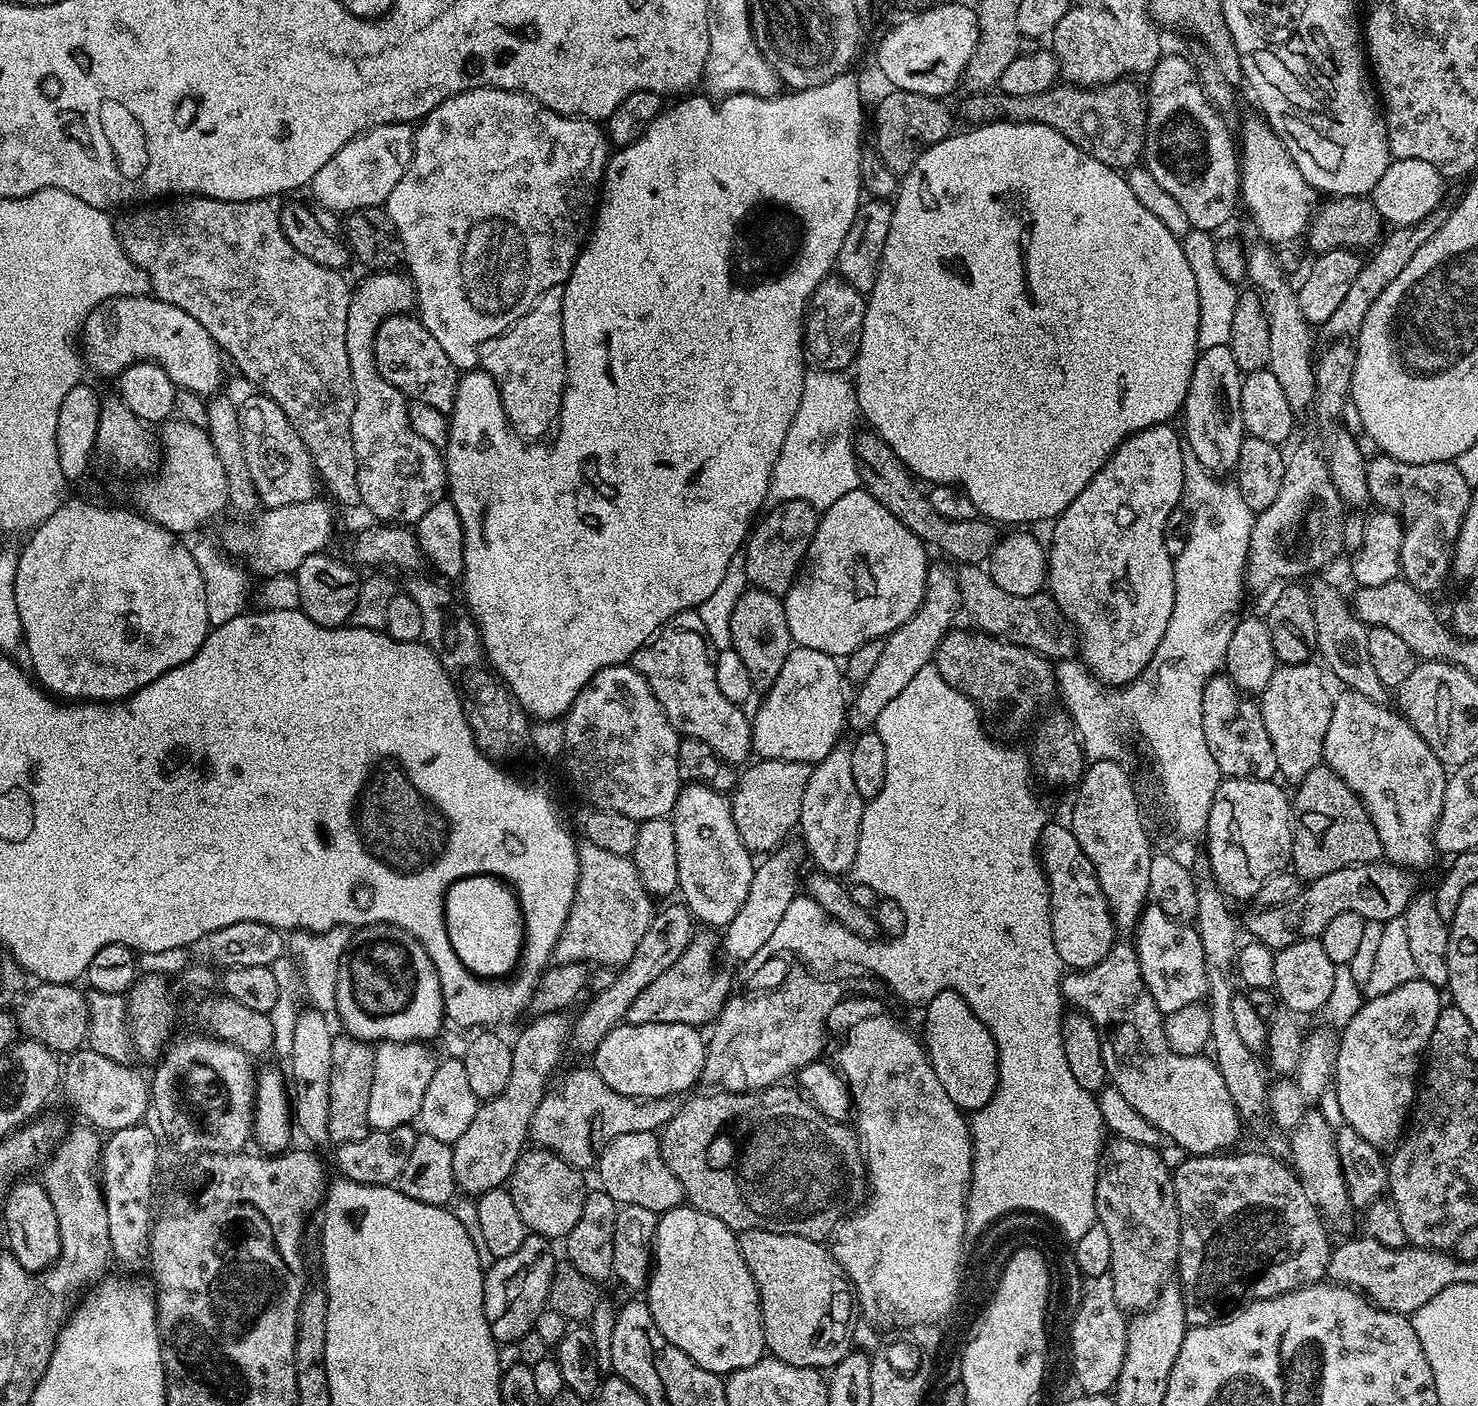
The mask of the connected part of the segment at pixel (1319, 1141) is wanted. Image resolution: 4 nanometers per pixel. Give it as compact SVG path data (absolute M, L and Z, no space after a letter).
M1310 1110L1302 1118L1299 1126L1291 1129L1290 1139L1290 1160L1296 1174L1304 1183L1308 1197L1315 1202L1316 1207L1329 1221L1342 1219L1344 1211L1349 1211L1352 1208L1352 1200L1348 1196L1342 1162L1338 1158L1334 1129L1327 1124L1326 1118L1319 1110Z

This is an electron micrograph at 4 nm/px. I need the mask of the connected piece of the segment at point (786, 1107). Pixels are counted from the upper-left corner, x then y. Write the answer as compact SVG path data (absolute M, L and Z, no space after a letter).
M773 1086L761 1088L759 1091L727 1092L723 1090L708 1090L705 1096L696 1096L688 1100L668 1120L664 1133L659 1133L660 1157L670 1166L670 1174L678 1178L682 1186L687 1203L691 1207L702 1210L718 1222L722 1222L733 1232L739 1234L746 1230L770 1230L774 1234L794 1234L798 1238L827 1241L835 1232L837 1224L845 1219L853 1210L865 1203L866 1193L869 1191L866 1175L866 1157L862 1145L853 1129L847 1123L832 1120L824 1115L819 1108L812 1105L811 1100L795 1087Z

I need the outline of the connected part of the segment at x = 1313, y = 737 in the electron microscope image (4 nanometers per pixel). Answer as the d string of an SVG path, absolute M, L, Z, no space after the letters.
M1320 662L1307 664L1280 664L1270 678L1269 684L1259 693L1258 703L1262 710L1262 722L1266 722L1266 734L1274 742L1274 754L1278 758L1278 773L1281 777L1299 782L1310 774L1310 770L1321 767L1324 758L1326 729L1330 727L1330 714L1334 703L1334 692L1328 689L1329 673Z

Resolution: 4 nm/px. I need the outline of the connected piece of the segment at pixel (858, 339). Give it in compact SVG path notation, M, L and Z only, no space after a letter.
M829 275L812 296L804 322L804 351L813 369L821 372L843 373L851 369L862 342L862 326L866 318L865 293L854 290L839 275Z

